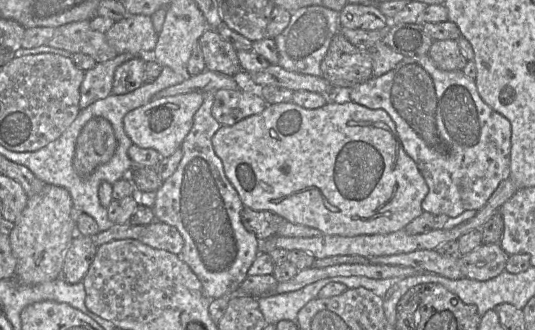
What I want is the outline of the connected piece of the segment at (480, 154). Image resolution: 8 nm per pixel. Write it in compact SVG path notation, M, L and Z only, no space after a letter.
M428 55L405 57L392 70L380 77L371 77L369 80L349 89L349 99L370 109L385 110L396 126L405 152L416 163L420 173L428 185L428 193L421 203L421 208L434 216L445 214L448 217L456 217L467 210L479 211L497 189L501 181L510 177L510 148L511 148L511 124L507 118L488 106L480 97L475 81L465 76L462 70L443 71L438 69Z

